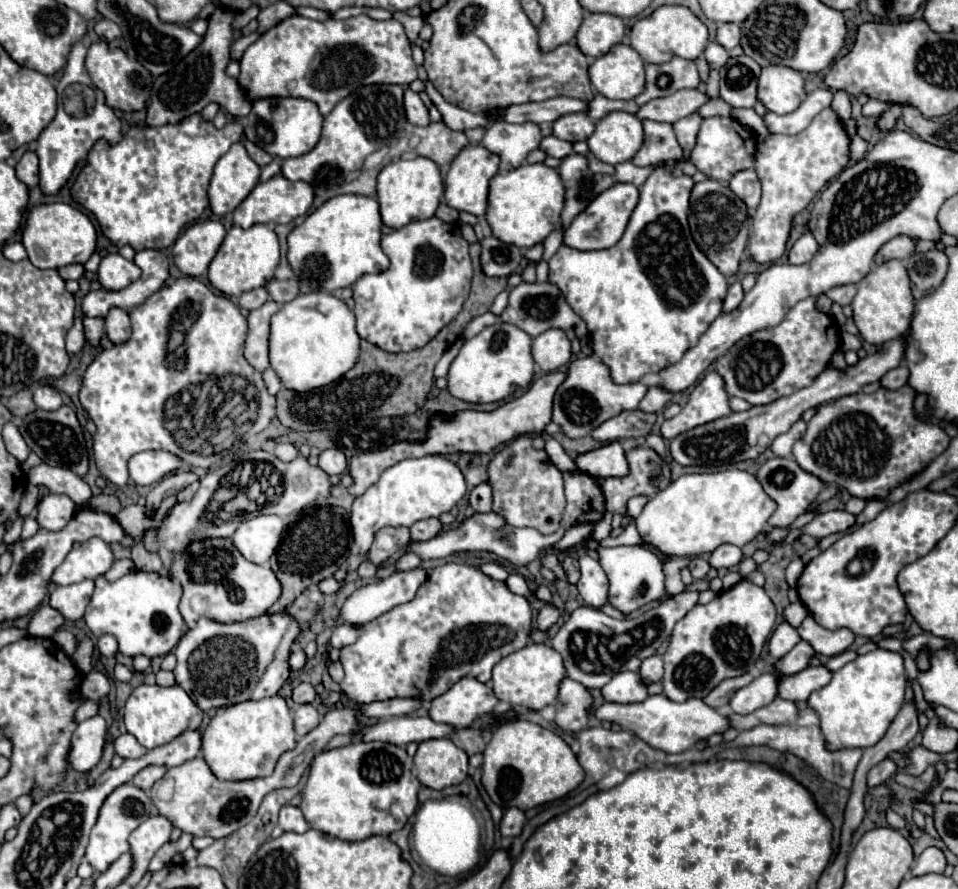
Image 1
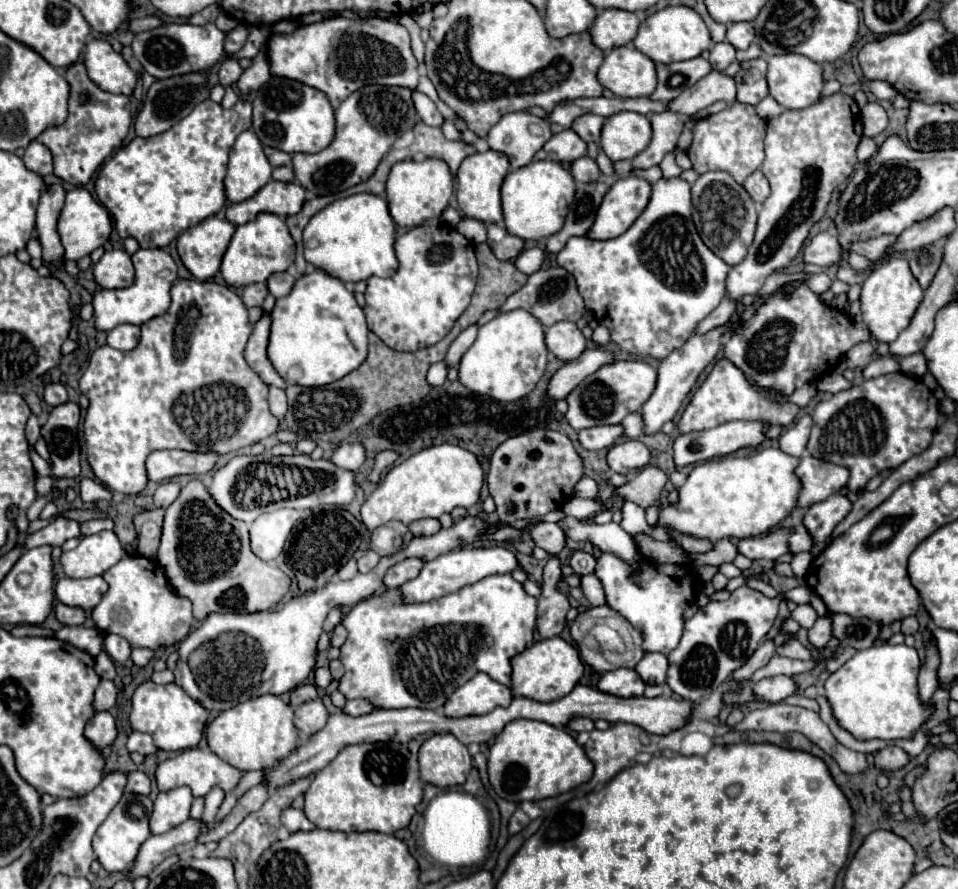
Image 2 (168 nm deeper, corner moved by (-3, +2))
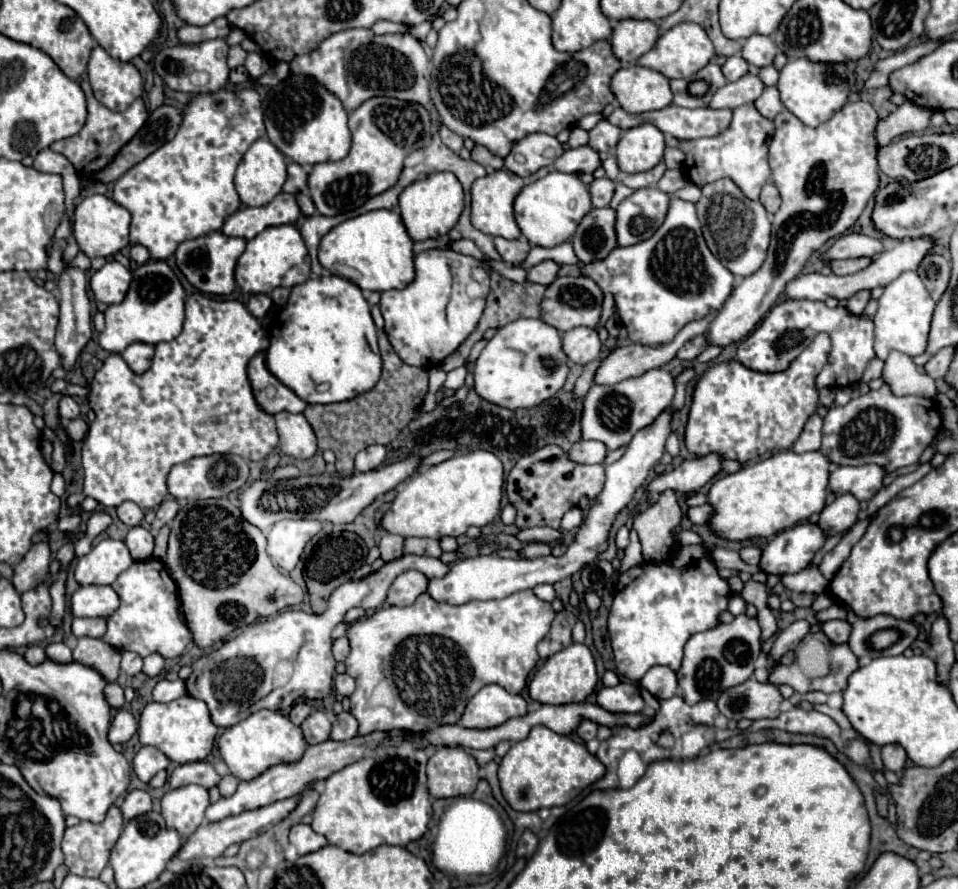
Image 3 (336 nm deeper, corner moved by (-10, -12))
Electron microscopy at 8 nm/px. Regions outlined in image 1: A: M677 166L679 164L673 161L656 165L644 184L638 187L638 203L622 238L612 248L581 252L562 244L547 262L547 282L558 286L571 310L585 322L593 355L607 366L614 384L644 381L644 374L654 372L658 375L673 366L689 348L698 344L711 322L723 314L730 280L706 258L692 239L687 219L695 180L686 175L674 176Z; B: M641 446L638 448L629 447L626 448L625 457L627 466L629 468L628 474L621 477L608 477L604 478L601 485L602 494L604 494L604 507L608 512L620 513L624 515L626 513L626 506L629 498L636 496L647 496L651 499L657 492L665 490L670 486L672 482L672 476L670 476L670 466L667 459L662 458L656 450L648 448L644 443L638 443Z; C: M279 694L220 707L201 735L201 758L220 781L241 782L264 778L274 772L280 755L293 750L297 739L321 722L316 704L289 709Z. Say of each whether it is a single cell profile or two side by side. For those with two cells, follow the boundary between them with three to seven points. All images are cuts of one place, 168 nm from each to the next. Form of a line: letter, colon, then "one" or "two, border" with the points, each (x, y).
A: one
B: one
C: two, border (292, 710), (293, 730), (298, 737)

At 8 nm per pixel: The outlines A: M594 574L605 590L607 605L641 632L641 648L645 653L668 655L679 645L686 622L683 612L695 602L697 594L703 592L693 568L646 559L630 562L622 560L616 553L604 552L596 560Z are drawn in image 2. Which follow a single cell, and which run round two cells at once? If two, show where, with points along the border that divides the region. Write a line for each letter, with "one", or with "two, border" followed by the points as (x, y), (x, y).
A: one

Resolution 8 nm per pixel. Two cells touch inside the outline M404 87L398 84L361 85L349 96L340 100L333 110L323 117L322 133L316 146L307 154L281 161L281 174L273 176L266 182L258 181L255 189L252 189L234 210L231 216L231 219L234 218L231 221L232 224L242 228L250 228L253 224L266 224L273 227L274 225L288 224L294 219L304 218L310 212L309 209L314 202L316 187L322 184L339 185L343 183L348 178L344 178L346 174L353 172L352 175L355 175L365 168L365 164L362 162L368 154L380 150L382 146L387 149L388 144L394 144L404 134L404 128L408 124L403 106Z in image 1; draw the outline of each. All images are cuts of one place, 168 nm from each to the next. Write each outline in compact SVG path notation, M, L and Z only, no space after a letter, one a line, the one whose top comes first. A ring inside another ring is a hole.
M372 84L357 87L349 96L340 100L326 117L323 117L319 142L316 143L316 146L310 152L281 161L281 174L288 180L308 182L308 184L316 188L322 184L339 185L348 178L344 178L346 174L353 172L352 175L355 175L358 173L365 168L365 164L362 164L362 162L364 162L364 158L368 154L380 150L382 146L387 149L389 147L388 144L394 144L404 134L404 128L408 124L403 106L404 87L398 84Z
M283 174L273 176L266 182L258 181L255 189L246 195L236 210L234 210L231 219L232 224L242 228L250 228L253 224L274 225L288 224L291 220L304 218L310 212L312 202L315 198L315 187L308 182L291 181Z

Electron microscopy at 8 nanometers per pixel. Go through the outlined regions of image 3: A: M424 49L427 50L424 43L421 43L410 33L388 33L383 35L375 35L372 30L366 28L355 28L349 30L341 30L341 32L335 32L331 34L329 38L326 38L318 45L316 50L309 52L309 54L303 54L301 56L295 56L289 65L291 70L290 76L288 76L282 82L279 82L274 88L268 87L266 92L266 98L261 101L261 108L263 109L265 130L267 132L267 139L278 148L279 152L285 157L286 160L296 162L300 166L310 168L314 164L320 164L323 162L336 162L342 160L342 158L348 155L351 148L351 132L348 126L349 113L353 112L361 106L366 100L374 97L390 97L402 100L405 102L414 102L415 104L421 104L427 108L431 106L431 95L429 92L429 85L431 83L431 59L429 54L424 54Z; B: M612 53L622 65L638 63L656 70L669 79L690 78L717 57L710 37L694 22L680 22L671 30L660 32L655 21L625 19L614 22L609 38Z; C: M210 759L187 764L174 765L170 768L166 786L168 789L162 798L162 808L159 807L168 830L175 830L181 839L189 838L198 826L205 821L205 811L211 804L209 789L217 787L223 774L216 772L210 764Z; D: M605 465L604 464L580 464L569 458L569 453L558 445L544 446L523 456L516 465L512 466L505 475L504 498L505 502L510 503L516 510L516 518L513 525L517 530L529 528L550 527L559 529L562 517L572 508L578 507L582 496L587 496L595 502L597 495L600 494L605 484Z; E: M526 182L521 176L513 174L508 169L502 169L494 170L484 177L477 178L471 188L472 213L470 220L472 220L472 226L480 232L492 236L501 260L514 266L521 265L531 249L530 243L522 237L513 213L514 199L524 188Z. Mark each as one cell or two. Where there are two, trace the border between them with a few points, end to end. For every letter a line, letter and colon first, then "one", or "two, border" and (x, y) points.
A: two, border (291, 73), (308, 75), (314, 78), (341, 103), (348, 113)
B: two, border (660, 32), (653, 46), (637, 61)
C: two, border (168, 789), (174, 789), (190, 783), (196, 783), (208, 789)
D: one
E: two, border (493, 237), (507, 238), (521, 237)

